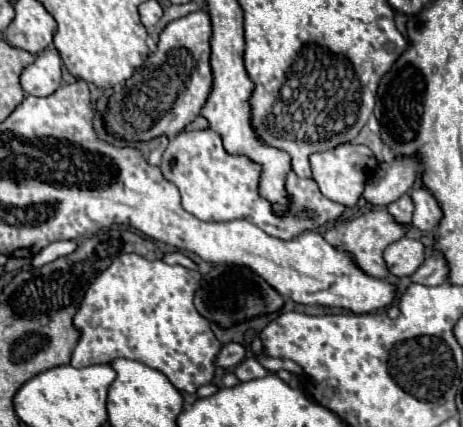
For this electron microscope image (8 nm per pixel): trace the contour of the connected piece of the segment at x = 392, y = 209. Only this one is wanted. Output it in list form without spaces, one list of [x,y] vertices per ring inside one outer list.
[[[404,194],[398,202],[392,202],[386,210],[388,210],[388,214],[390,214],[400,226],[406,226],[406,228],[412,226],[412,210],[414,210],[414,206],[412,206],[408,194]]]

